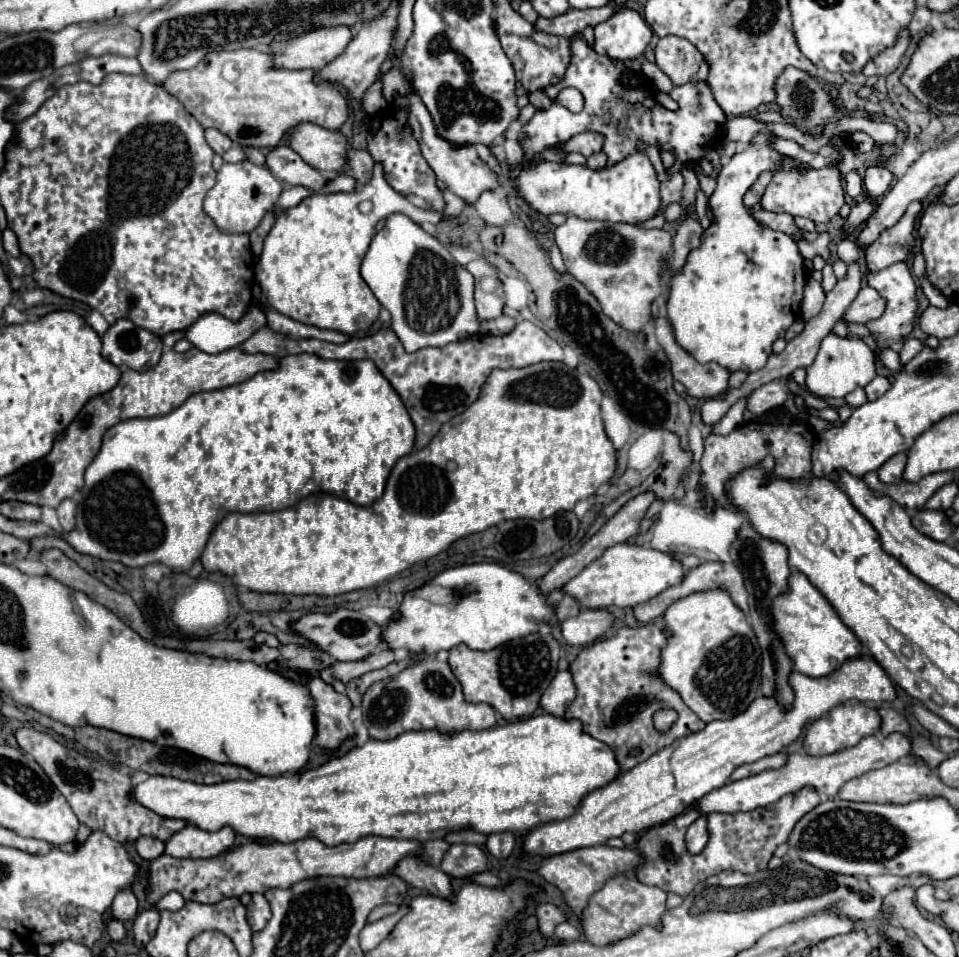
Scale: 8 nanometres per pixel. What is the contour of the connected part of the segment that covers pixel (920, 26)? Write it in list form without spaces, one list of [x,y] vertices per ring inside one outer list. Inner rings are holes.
[[[920,6],[920,8],[916,8],[916,12],[914,12],[914,16],[912,16],[912,20],[910,20],[910,36],[914,36],[914,34],[918,34],[920,30],[924,30],[928,24],[930,24],[930,18],[932,18],[932,12],[930,12],[930,8],[928,6]]]

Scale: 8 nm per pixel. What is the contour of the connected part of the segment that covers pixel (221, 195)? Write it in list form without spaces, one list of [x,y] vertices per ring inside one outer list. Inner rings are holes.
[[[248,160],[228,164],[224,162],[218,170],[216,184],[208,190],[204,198],[204,212],[214,220],[216,228],[226,234],[250,234],[260,220],[264,218],[266,210],[270,210],[282,192],[280,180],[272,176],[266,166],[256,166]]]

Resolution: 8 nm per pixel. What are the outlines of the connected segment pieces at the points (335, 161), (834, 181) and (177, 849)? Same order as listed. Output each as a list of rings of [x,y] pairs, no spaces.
[[[298,124],[288,134],[290,148],[312,168],[336,174],[346,162],[346,138],[340,131],[326,130],[316,124]]]
[[[782,158],[780,168],[774,172],[772,182],[766,186],[766,192],[762,196],[762,208],[772,212],[788,212],[792,216],[804,216],[812,222],[830,222],[840,208],[844,206],[844,190],[842,190],[842,178],[838,170],[838,162],[830,162],[828,166],[816,170],[816,168],[800,168],[800,160],[796,158]]]
[[[188,824],[166,840],[166,854],[174,858],[214,858],[234,844],[234,830],[224,826],[216,832]]]

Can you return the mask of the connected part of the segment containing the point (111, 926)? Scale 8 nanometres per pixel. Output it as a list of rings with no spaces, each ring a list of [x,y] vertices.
[[[112,918],[112,920],[106,924],[106,932],[108,932],[108,936],[110,936],[112,940],[122,940],[122,938],[126,936],[124,924],[122,924],[120,920],[116,920],[116,918]]]

